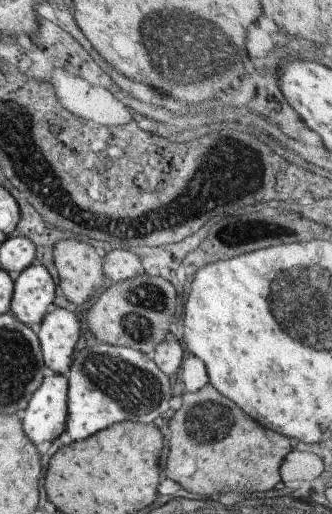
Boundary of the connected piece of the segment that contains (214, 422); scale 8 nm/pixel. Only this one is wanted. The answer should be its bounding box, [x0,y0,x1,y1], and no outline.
[166,384,292,496]

